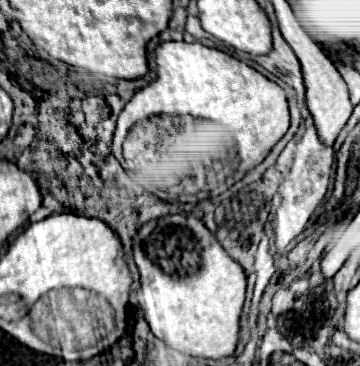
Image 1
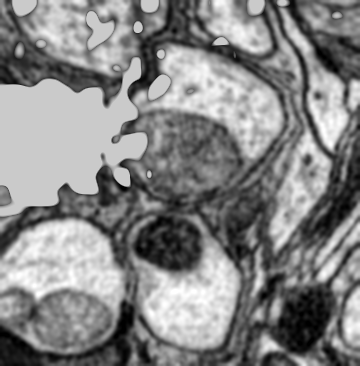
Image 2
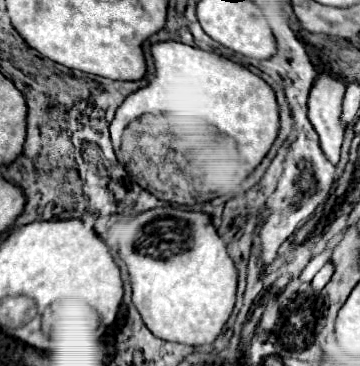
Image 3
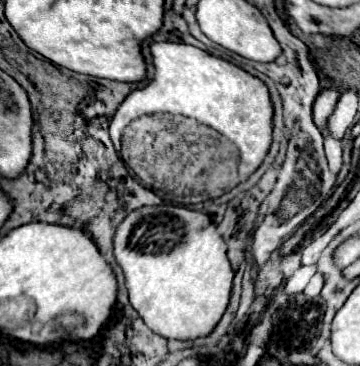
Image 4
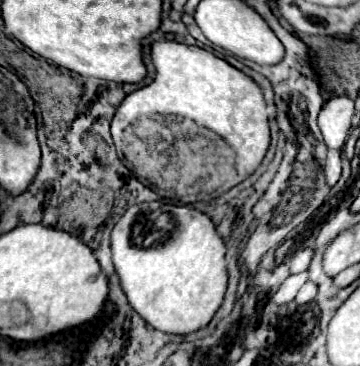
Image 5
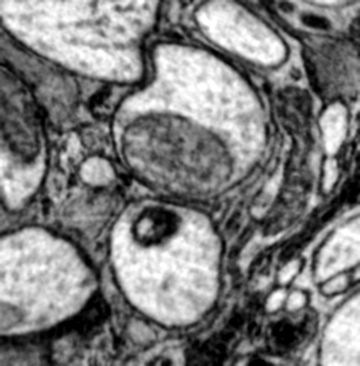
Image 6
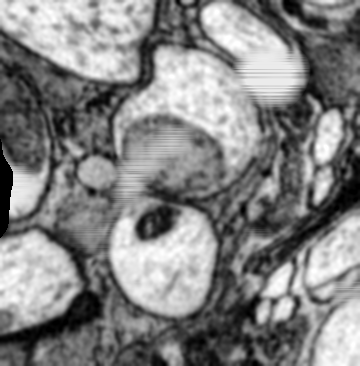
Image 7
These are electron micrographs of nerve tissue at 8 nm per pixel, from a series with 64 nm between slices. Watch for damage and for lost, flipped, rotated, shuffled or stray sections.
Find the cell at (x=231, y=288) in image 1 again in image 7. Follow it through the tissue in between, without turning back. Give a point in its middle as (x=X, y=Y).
(x=171, y=274)

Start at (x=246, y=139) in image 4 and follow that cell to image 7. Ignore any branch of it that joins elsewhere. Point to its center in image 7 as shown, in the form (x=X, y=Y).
(x=193, y=88)

